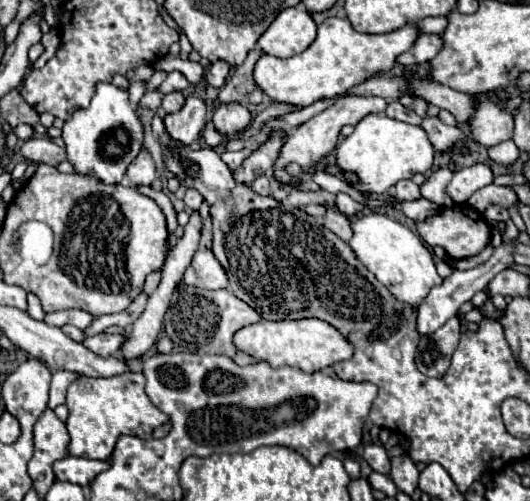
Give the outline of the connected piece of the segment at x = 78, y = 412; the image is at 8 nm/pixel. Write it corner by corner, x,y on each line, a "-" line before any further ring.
121,373
105,379
85,379
85,375
81,375
69,385
65,405
69,409
65,425
71,435
67,451
69,455
85,459
107,461
119,435
135,435
139,439
149,439
155,427
169,421
169,417
159,411
147,397
145,377
141,373

